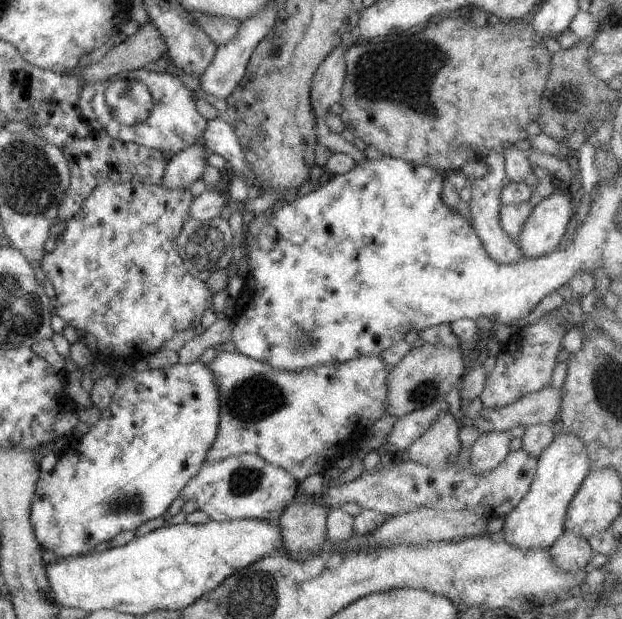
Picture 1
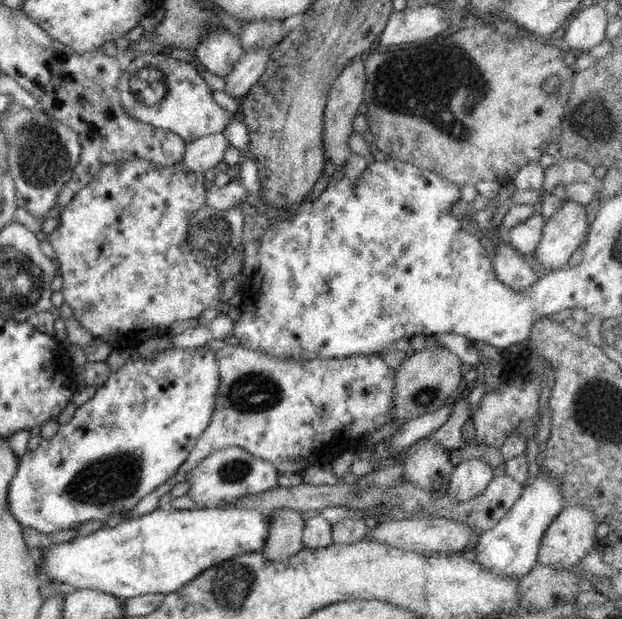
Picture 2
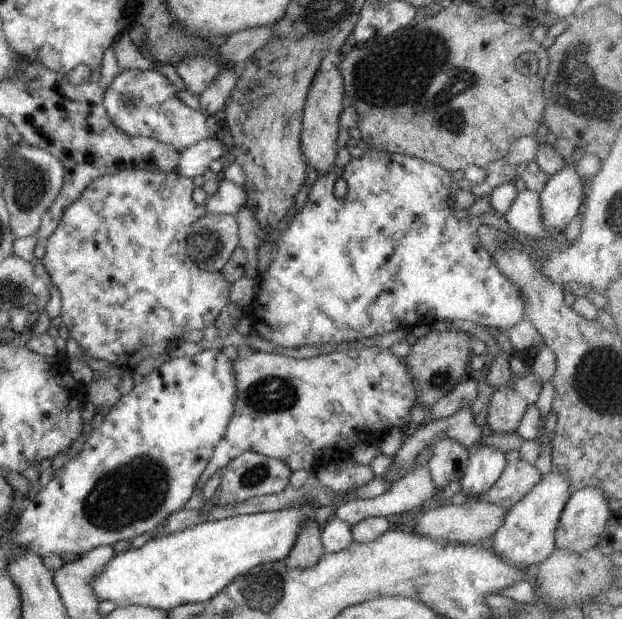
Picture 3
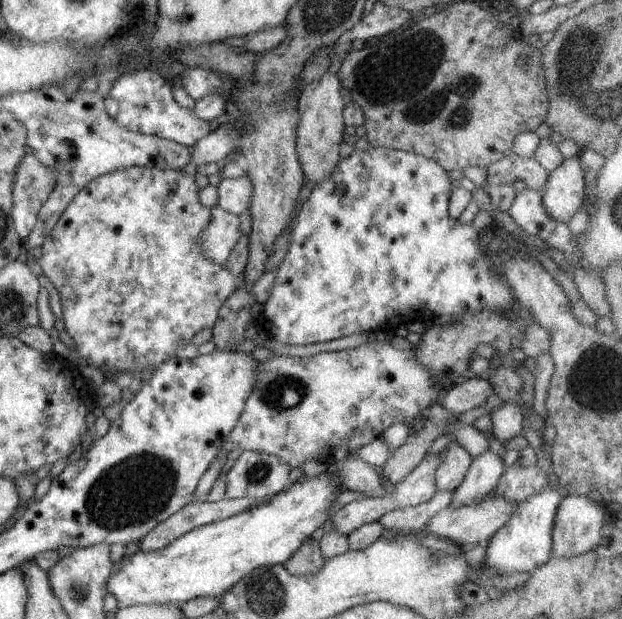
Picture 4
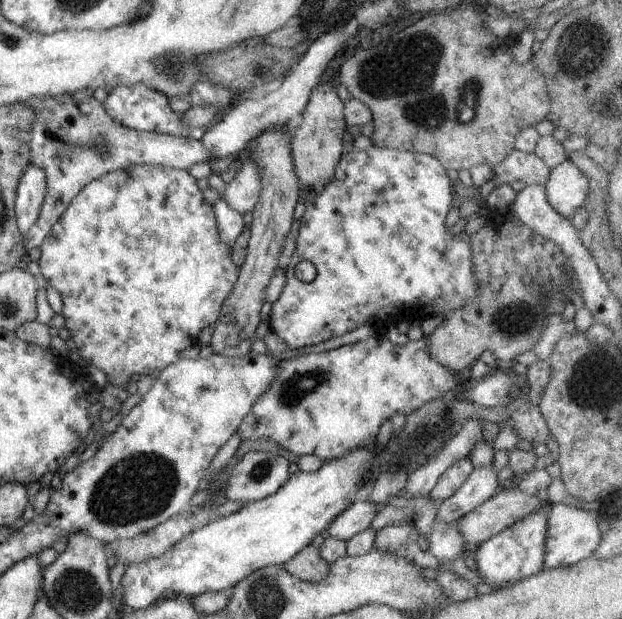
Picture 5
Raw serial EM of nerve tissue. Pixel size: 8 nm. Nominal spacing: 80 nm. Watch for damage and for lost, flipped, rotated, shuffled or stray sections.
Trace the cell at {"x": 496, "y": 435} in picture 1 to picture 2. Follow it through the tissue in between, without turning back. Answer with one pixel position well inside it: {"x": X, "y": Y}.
{"x": 468, "y": 478}

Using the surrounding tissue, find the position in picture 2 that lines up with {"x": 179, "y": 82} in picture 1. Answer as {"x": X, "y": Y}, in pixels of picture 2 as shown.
{"x": 201, "y": 71}

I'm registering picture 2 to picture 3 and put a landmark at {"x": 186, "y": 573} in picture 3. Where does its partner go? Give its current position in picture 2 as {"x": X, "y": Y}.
{"x": 162, "y": 560}

